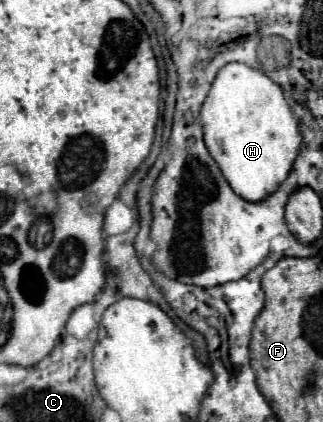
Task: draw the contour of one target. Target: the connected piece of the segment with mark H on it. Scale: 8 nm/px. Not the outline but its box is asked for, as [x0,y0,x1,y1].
[202,64,302,202]

